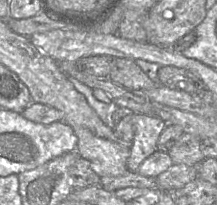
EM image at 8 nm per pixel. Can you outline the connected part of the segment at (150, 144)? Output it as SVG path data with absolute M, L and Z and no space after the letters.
M133 113L134 137L127 160L127 170L136 172L145 159L157 150L158 139L166 123L157 116Z

